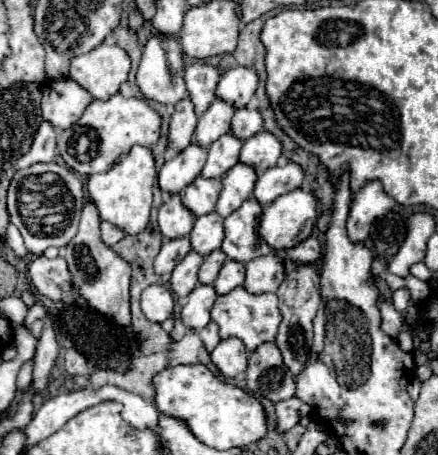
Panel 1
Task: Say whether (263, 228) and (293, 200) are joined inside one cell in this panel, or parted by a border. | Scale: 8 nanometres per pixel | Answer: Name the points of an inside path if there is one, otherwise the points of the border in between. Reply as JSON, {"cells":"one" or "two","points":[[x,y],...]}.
{"cells":"one","points":[[274,212]]}

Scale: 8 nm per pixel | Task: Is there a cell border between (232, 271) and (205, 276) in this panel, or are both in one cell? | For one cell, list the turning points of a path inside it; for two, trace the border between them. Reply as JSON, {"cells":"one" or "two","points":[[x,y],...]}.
{"cells":"two","points":[[213,285],[214,281],[216,281],[216,279],[218,278],[218,275],[220,274],[220,271],[222,270],[224,263],[227,261],[227,258]]}

